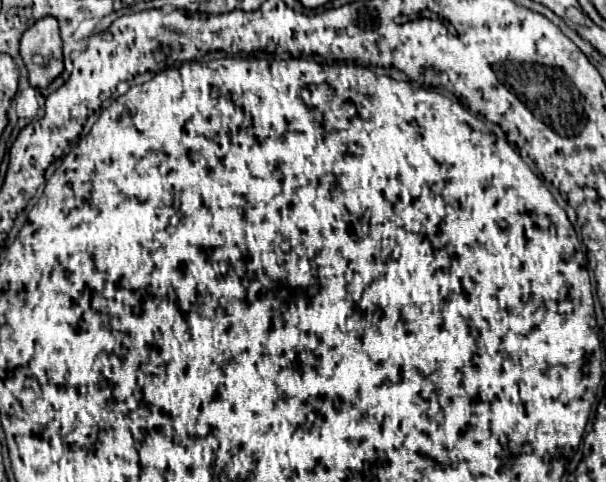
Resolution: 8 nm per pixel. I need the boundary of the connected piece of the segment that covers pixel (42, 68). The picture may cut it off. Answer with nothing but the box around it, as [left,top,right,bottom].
[21,16,63,88]

